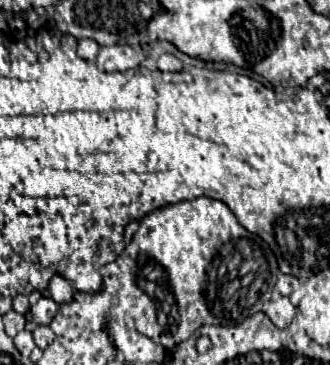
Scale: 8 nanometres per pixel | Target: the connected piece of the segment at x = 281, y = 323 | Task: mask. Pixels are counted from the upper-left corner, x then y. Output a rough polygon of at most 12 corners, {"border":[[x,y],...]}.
{"border":[[288,296],[268,302],[266,316],[286,328],[296,314]]}

